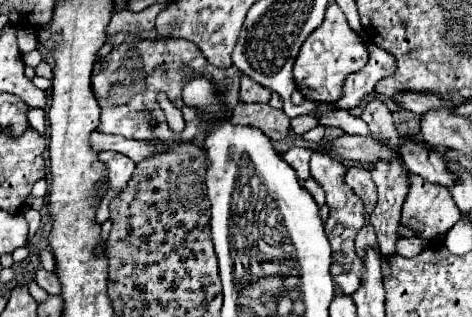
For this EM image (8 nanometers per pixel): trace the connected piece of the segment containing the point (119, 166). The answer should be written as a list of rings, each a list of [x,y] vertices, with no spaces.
[[[99,152],[99,160],[103,164],[107,164],[107,170],[109,170],[107,188],[109,190],[123,190],[133,174],[135,162],[119,152]]]

